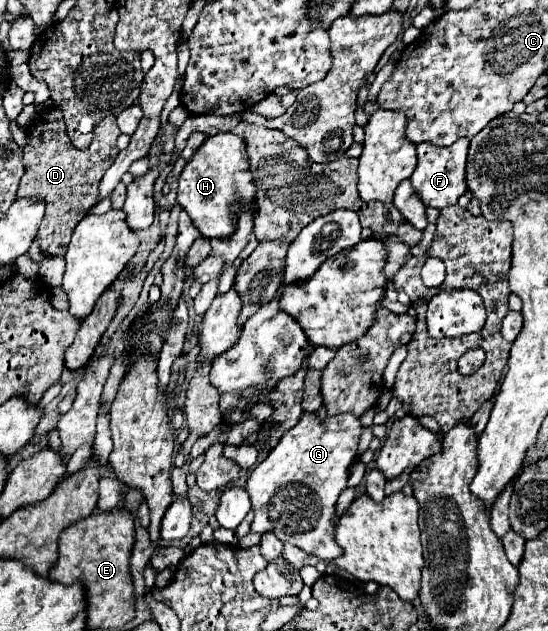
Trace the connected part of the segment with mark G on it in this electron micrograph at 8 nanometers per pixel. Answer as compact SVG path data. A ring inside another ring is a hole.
M324 406L316 412L304 412L300 422L286 430L270 454L256 464L246 480L246 492L252 502L254 520L250 532L272 532L284 544L302 548L320 560L338 558L342 554L334 540L336 500L346 488L350 466L358 454L358 438L362 424L352 414L328 418Z

